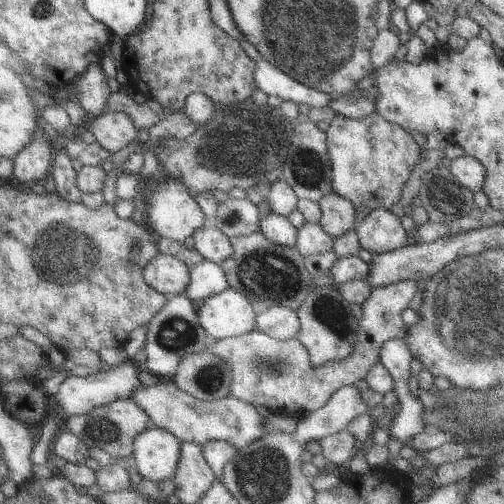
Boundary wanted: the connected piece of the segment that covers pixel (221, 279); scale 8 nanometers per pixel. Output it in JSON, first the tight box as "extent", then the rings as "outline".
{"extent":[183,259,230,301],"outline":[[[202,259],[189,269],[189,283],[183,292],[191,301],[206,300],[230,288],[224,269],[215,262]]]}

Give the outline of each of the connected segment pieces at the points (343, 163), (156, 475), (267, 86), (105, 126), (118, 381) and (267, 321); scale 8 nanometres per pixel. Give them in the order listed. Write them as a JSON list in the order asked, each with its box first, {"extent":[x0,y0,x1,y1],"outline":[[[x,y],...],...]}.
[{"extent":[327,112,423,211],"outline":[[[376,112],[363,119],[336,115],[327,131],[327,149],[333,168],[333,192],[350,199],[355,208],[366,206],[371,211],[380,207],[391,209],[394,204],[398,204],[402,198],[402,188],[419,163],[420,152],[423,151],[407,130],[388,122]]]},{"extent":[131,425,181,484],"outline":[[[151,425],[134,441],[131,464],[142,478],[161,484],[175,475],[181,444],[168,429]]]},{"extent":[253,59,336,107],"outline":[[[264,59],[256,62],[253,77],[258,88],[264,90],[268,96],[279,96],[282,100],[295,102],[297,105],[304,103],[310,107],[322,107],[336,98],[336,95],[296,82]]]},{"extent":[88,111,138,154],"outline":[[[124,111],[106,113],[96,118],[88,128],[93,132],[98,144],[111,154],[138,139],[134,119]]]},{"extent":[43,361,145,422],"outline":[[[128,361],[115,367],[108,366],[93,375],[68,375],[64,382],[60,384],[56,398],[52,398],[51,395],[46,392],[45,388],[43,388],[43,391],[47,396],[47,411],[49,414],[55,415],[52,408],[55,403],[60,404],[64,409],[64,412],[66,412],[64,419],[62,419],[66,422],[70,417],[86,414],[97,406],[109,405],[114,401],[124,399],[132,399],[133,401],[133,394],[135,391],[142,389],[143,386],[145,386],[142,381],[140,381],[142,379],[142,374],[138,373],[136,367],[134,362]]]},{"extent":[255,306,301,340],"outline":[[[271,306],[268,310],[257,313],[255,322],[259,331],[280,340],[296,337],[301,327],[297,311],[285,306]]]}]

